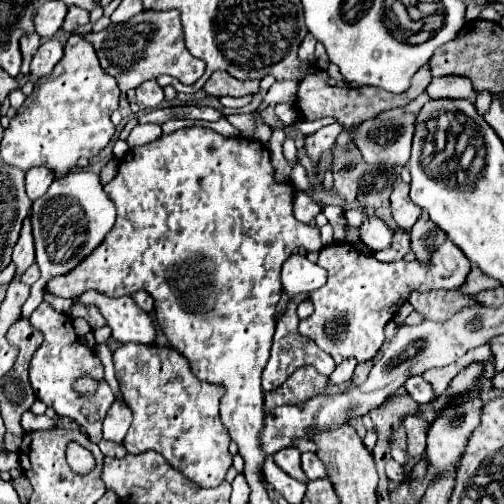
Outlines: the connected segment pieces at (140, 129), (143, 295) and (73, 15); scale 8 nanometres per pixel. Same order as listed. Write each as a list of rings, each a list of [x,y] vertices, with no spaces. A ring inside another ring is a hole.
[[[138,124],[130,132],[130,136],[126,138],[126,142],[128,142],[130,148],[134,148],[134,146],[142,146],[146,142],[152,142],[152,140],[156,140],[160,136],[162,136],[162,128],[158,124]]]
[[[140,290],[140,292],[136,292],[136,294],[132,294],[132,298],[134,298],[134,302],[138,304],[142,310],[150,313],[154,310],[154,300],[152,300],[152,296],[148,294],[148,292],[144,292],[144,290]]]
[[[70,6],[70,8],[68,8],[68,14],[66,14],[66,18],[64,18],[62,30],[74,32],[78,26],[84,26],[84,24],[88,24],[88,10],[78,8],[78,6]]]

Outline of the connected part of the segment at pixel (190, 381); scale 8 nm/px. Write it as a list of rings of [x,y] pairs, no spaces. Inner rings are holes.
[[[124,344],[114,352],[114,368],[116,378],[120,382],[120,392],[124,402],[134,414],[132,426],[124,438],[124,446],[130,454],[142,454],[148,450],[160,452],[176,470],[180,470],[188,480],[196,482],[200,488],[218,486],[228,468],[232,466],[232,454],[228,452],[230,434],[220,420],[220,396],[224,388],[216,388],[212,384],[198,382],[188,368],[188,362],[174,348],[160,346],[142,346],[142,344]]]

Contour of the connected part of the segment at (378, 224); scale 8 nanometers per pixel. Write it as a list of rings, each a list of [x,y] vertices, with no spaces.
[[[366,216],[364,224],[360,226],[362,232],[362,242],[368,250],[384,250],[392,244],[392,230],[378,218]]]

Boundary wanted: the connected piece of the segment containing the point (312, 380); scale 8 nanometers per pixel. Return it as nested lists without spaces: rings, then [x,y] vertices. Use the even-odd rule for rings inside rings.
[[[298,368],[292,378],[286,380],[276,392],[266,394],[266,412],[270,412],[276,406],[282,404],[300,404],[302,400],[308,400],[316,394],[320,394],[326,388],[328,380],[316,372],[316,368]]]

